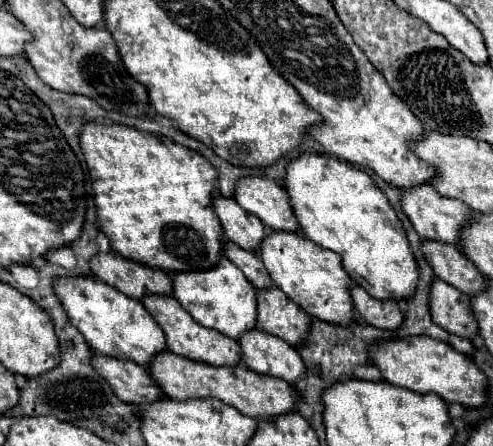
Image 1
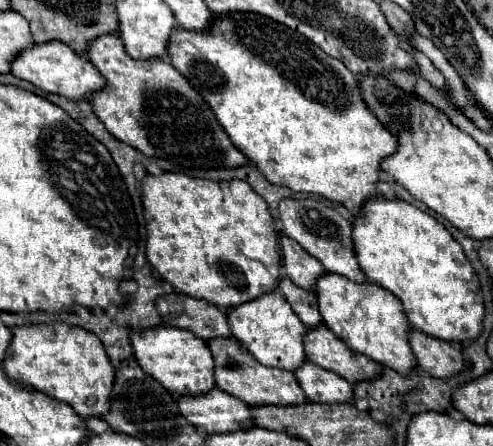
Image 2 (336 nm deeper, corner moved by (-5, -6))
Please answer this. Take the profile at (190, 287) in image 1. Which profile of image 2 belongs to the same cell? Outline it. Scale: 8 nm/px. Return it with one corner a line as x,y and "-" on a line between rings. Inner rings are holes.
274,290
270,294
264,294
256,300
250,300
242,304
240,308
228,310
228,322
232,328
232,334
248,352
264,366
274,366
282,370
298,370
306,362
304,352
304,334
308,328
302,324
302,320
292,312
288,300
280,294
280,290

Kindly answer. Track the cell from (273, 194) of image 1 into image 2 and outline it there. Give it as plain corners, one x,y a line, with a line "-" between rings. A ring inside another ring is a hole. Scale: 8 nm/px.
282,200
280,202
280,222
288,238
296,240
308,254
318,258
324,268
332,274
350,278
352,282
366,282
366,276
356,260
352,242
352,220
342,216
338,210
318,202
318,200

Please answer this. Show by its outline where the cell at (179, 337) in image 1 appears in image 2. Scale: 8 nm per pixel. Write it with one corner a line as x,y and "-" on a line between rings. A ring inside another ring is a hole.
214,338
208,342
216,362
216,386
250,406
292,406
304,404
308,398
300,388
296,376
288,370
260,364
236,338

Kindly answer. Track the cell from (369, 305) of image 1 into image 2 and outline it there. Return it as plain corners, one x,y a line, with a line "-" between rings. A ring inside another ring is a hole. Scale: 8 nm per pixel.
410,332
410,346
418,358
418,366
434,378
452,378
464,370
462,350
450,342
432,338
424,332

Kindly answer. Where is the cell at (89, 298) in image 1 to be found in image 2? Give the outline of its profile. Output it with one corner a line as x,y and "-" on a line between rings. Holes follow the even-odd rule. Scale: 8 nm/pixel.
158,326
156,330
132,330
132,346
140,366
144,366
144,372
152,374
152,378
164,384
168,392
180,396
198,396
216,388
214,358
208,342
196,338
192,332
172,326

